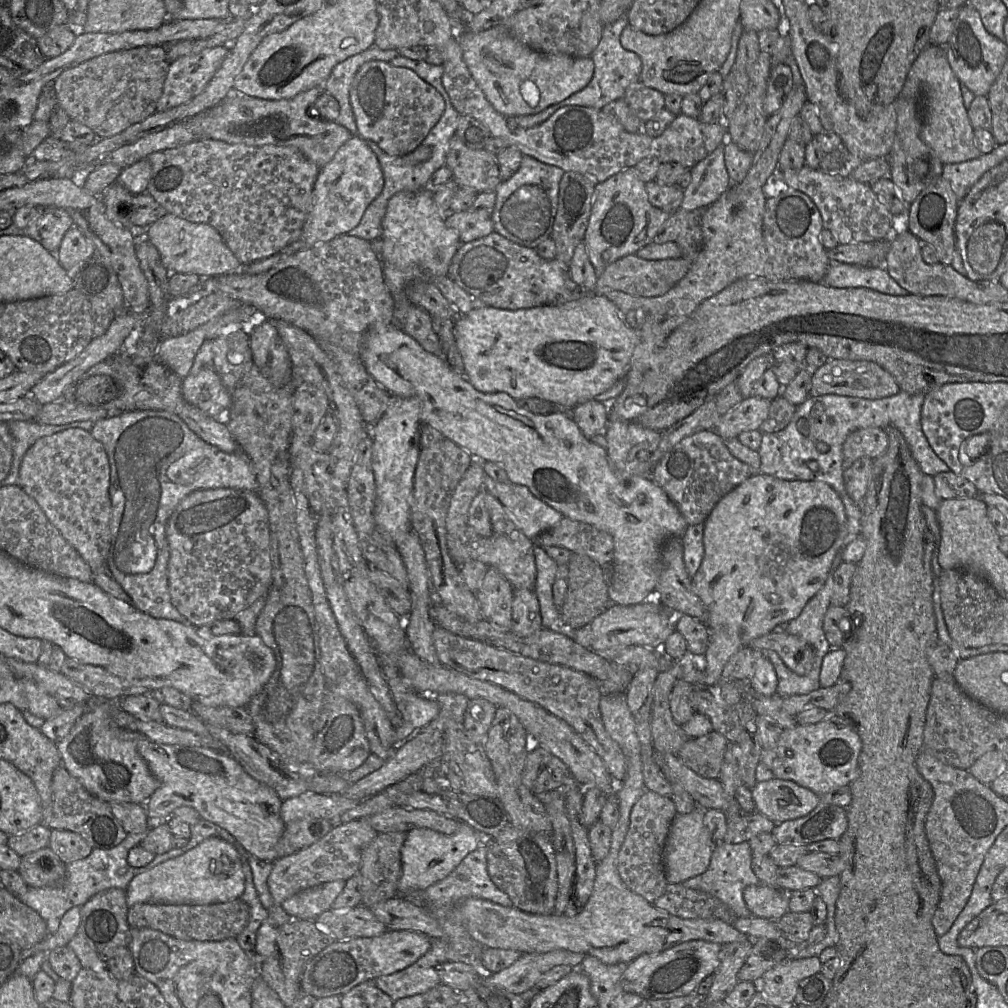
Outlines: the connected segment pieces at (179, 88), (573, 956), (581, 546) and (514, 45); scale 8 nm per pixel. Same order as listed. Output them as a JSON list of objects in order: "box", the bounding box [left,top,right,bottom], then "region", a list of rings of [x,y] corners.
[{"box":[156,46,229,112],"region":[[[229,46],[206,49],[170,63],[156,112],[164,112],[187,103],[199,95],[213,78],[229,53]]]},{"box":[484,950,585,994],"region":[[[553,950],[546,953],[522,953],[511,966],[497,973],[485,974],[484,983],[507,990],[513,994],[535,987],[542,974],[558,965],[578,969],[585,958],[582,953],[567,950]]]},{"box":[534,517,614,566],"region":[[[565,517],[539,534],[534,542],[541,547],[563,547],[589,557],[600,566],[612,563],[614,557],[614,541],[610,534],[590,524]]]},{"box":[452,17,592,117],"region":[[[462,17],[452,21],[471,75],[494,109],[505,117],[539,113],[580,91],[592,78],[591,57],[536,51],[515,39],[502,25],[473,33],[467,30]]]}]

